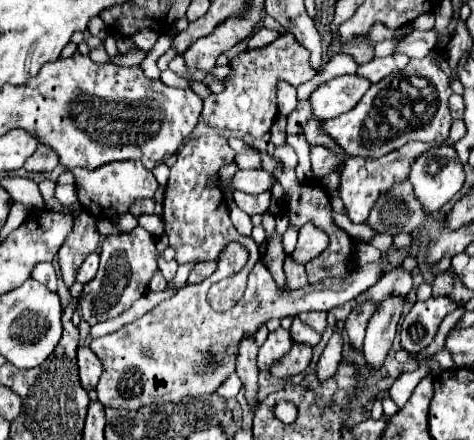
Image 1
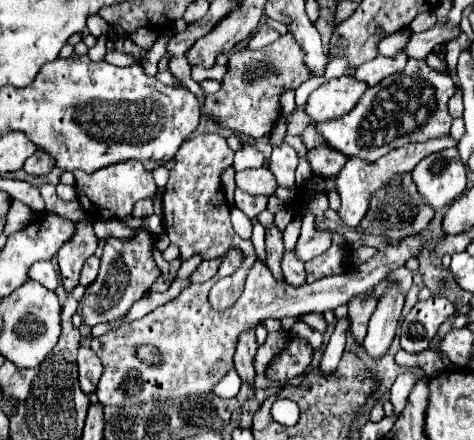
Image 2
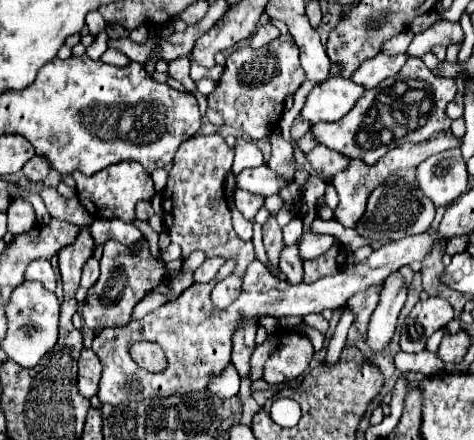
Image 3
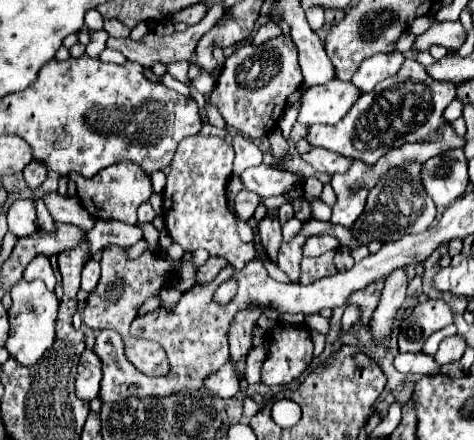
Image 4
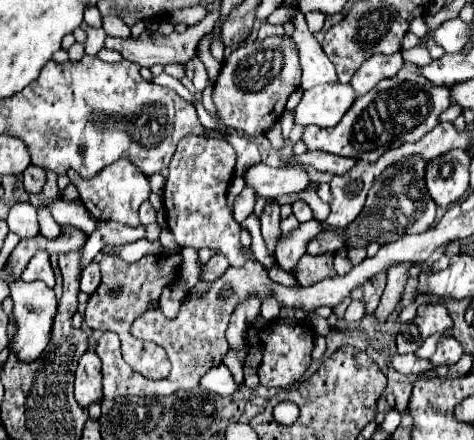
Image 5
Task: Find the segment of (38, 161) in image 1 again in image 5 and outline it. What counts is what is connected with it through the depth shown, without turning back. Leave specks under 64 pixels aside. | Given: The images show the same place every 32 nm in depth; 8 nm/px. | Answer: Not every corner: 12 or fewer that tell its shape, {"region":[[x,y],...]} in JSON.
{"region":[[30,164],[24,170],[24,190],[42,192],[46,172]]}

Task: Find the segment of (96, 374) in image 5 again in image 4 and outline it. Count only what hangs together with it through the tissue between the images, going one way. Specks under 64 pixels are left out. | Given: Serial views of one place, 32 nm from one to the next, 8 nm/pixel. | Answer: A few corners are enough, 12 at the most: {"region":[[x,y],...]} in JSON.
{"region":[[92,350],[80,356],[76,396],[98,398],[102,380],[100,358]]}

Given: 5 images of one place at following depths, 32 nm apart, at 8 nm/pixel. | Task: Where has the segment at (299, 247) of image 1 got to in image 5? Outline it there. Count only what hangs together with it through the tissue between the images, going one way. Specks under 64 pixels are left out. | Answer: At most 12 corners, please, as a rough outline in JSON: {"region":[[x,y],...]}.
{"region":[[408,156],[372,184],[344,236],[312,240],[314,256],[390,244],[432,228],[426,160]]}

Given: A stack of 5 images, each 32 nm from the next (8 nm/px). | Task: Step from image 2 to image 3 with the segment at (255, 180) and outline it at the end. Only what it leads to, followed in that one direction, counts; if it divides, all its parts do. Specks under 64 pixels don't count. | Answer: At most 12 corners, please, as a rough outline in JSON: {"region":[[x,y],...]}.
{"region":[[270,166],[242,170],[238,186],[268,198],[286,186]]}

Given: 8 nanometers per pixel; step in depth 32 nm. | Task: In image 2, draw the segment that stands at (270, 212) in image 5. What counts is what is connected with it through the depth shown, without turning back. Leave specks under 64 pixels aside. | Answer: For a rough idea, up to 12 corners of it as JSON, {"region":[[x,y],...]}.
{"region":[[276,224],[266,228],[266,266],[278,278],[284,252],[282,232]]}

